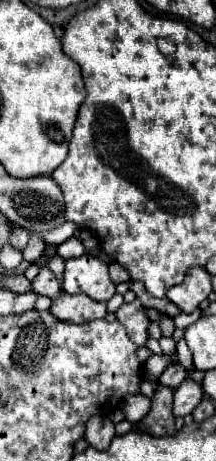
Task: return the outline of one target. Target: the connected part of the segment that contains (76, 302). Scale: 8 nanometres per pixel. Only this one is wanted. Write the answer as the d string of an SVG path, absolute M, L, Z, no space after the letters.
M61 293L49 309L57 319L71 323L89 323L95 319L105 319L107 303L97 303L87 295L69 295Z

